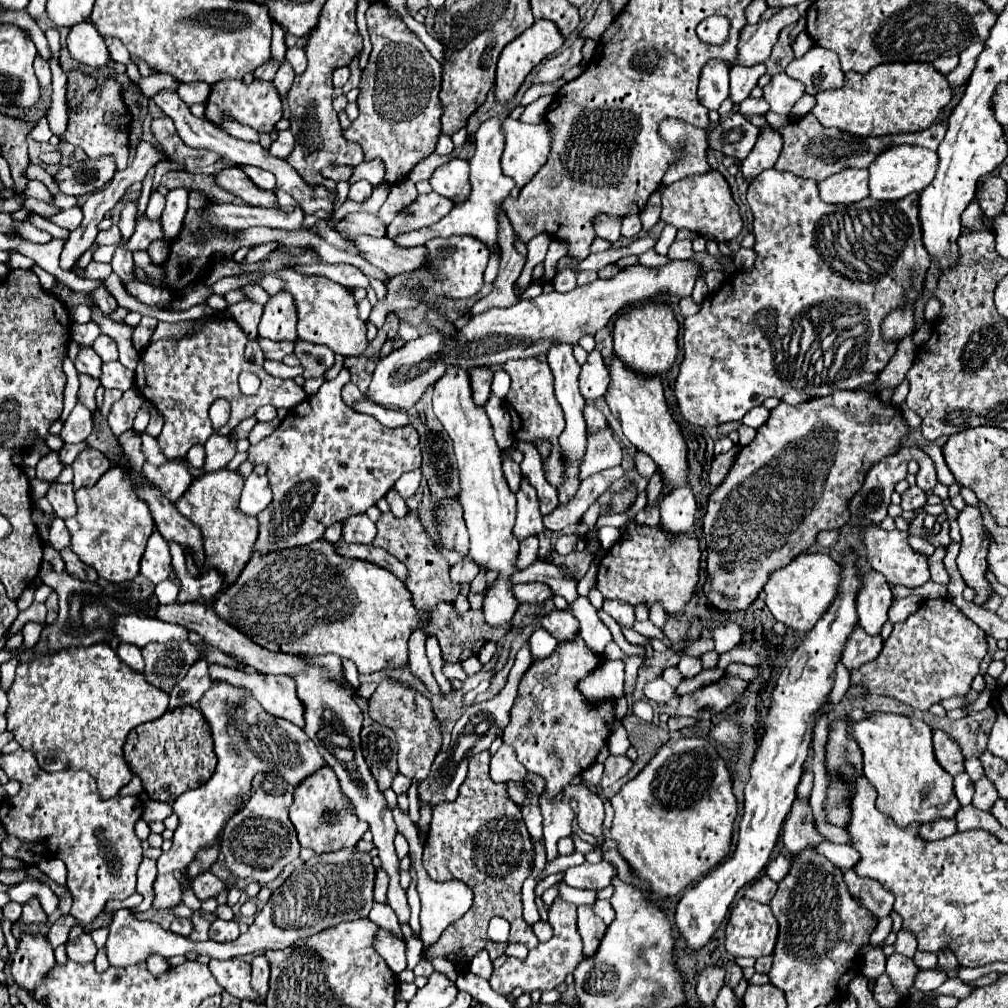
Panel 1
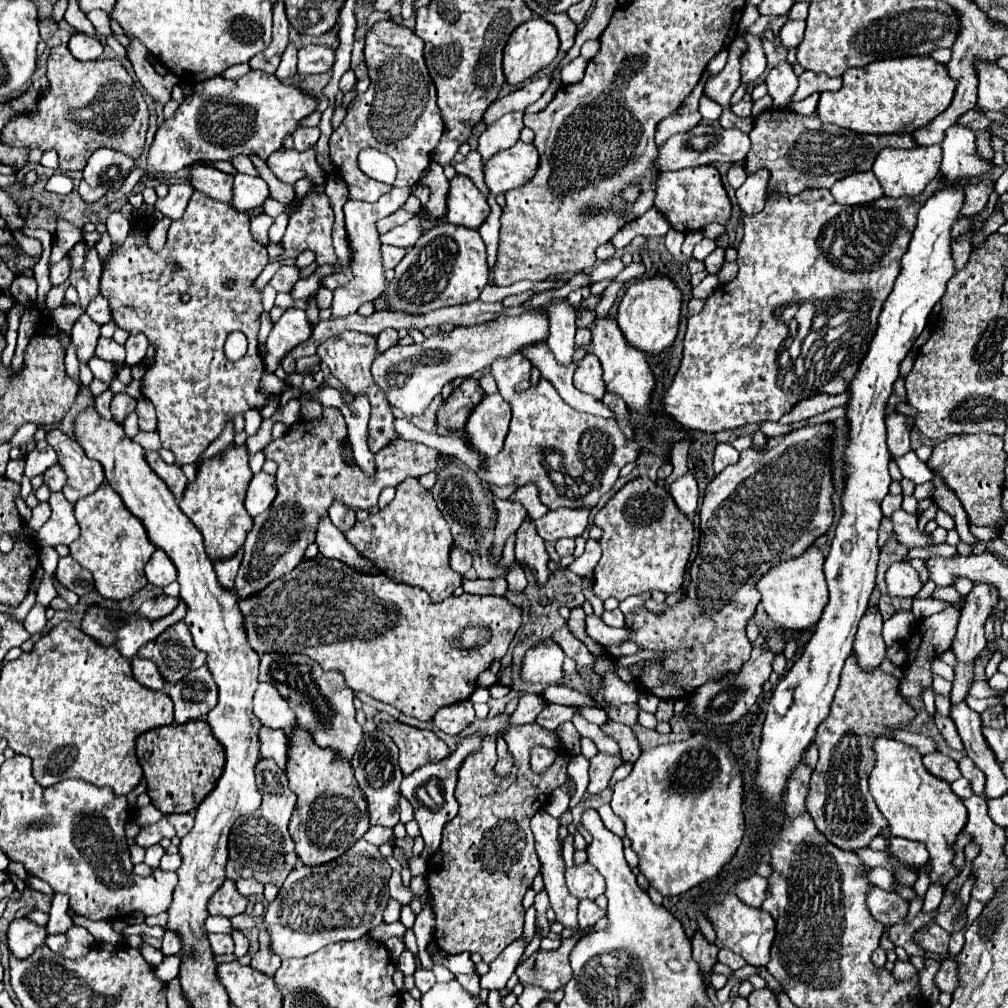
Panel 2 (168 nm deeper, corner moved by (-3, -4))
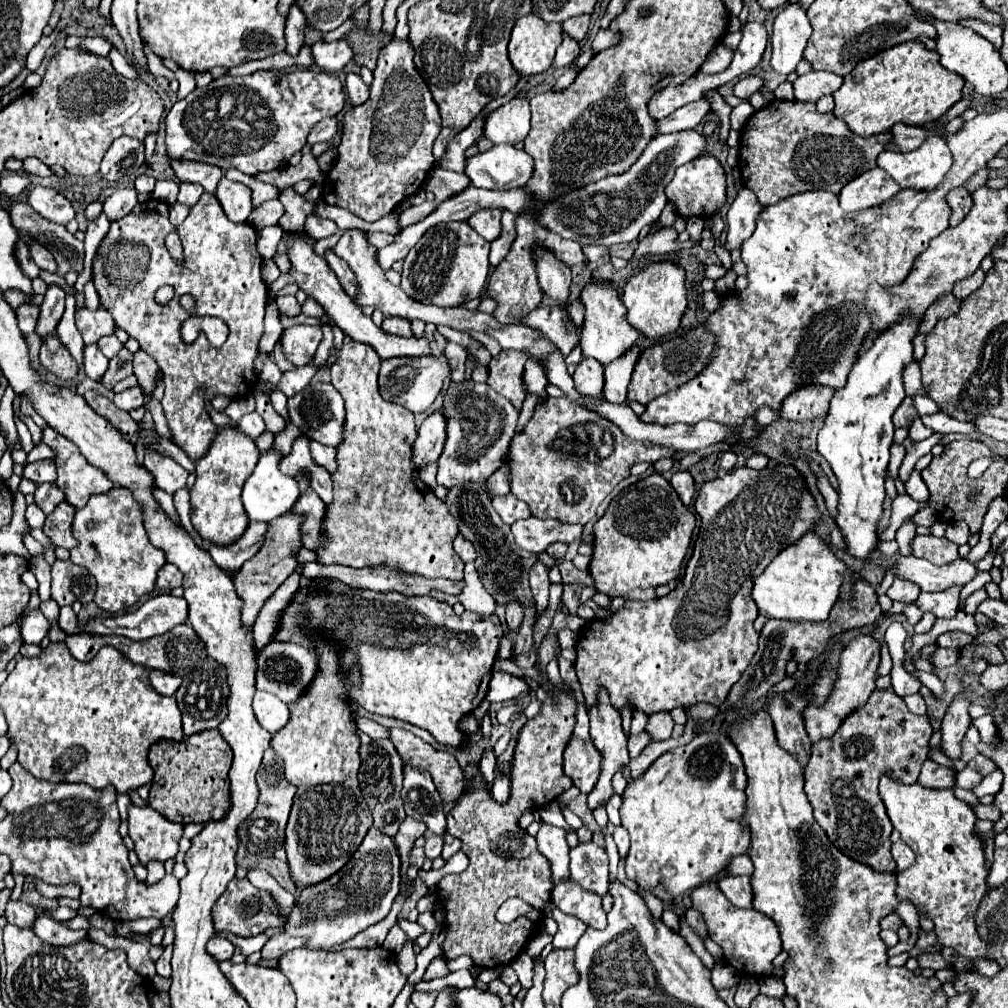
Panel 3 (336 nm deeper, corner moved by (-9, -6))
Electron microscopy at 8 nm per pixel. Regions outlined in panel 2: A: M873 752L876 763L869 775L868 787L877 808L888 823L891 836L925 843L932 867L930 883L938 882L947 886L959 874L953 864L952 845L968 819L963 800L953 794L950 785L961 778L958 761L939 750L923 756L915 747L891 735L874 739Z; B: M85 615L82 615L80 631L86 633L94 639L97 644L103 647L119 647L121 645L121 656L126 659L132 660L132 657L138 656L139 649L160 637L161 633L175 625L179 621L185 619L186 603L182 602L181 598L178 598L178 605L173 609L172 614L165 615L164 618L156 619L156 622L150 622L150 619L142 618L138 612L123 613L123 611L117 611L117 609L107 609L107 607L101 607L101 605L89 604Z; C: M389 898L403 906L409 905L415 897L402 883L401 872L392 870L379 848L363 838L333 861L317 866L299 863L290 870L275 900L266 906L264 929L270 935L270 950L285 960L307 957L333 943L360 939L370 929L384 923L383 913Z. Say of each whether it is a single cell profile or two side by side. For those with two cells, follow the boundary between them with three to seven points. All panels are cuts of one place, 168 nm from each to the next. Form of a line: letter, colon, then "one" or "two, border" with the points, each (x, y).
A: two, border (924, 756), (922, 758), (924, 767), (932, 774), (949, 783)
B: one
C: two, border (392, 870), (386, 883), (390, 897)

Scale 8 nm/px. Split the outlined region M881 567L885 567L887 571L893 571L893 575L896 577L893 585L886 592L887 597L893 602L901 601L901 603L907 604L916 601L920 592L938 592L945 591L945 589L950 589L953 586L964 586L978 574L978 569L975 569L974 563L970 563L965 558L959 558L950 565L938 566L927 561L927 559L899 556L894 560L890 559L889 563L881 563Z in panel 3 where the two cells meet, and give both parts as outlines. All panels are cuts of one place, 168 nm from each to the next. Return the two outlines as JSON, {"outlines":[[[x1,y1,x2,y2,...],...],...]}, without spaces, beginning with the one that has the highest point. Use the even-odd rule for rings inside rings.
{"outlines":[[[899,556,894,560,890,559,889,563,881,563,881,567,885,567,887,571,893,571,893,575,897,579,915,583,915,585,919,586,920,592,938,592,945,591,945,589,950,589,953,586,964,586,978,574,978,569,975,569,974,563,970,563,965,558,959,558,950,565,938,566,927,561,927,559,914,556]],[[896,578,893,581,893,585,891,585,886,592,886,595,893,602,901,601,901,603,911,604,918,599,920,589,915,583]]]}

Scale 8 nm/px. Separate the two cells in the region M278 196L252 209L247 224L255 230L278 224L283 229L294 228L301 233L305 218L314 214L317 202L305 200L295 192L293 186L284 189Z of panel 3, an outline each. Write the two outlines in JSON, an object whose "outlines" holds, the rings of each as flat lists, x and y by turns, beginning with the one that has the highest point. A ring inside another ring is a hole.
{"outlines":[[[293,186,284,189,278,196,279,201,285,208,285,214,280,217,278,225,283,229,294,228,294,230,299,230,301,233,305,218,314,214,317,202,305,200,295,192]],[[279,198,271,199,252,209,247,218,247,224,252,225,255,230,262,229,268,225,278,224,283,214,285,214,285,208]]]}

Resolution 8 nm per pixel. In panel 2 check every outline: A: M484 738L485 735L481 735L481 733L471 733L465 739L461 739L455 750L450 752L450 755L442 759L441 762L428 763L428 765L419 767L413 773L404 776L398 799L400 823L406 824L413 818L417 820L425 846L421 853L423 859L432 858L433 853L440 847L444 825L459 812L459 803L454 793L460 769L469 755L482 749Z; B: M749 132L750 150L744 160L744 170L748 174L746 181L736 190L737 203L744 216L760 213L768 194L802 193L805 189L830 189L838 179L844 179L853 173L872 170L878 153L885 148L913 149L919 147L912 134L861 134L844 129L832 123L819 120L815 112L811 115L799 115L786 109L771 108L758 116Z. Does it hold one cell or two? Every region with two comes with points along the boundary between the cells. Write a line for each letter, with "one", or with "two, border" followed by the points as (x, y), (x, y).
A: two, border (400, 794), (412, 806), (414, 817)
B: two, border (748, 174), (760, 167), (764, 167), (769, 172), (768, 186), (766, 188), (768, 193)

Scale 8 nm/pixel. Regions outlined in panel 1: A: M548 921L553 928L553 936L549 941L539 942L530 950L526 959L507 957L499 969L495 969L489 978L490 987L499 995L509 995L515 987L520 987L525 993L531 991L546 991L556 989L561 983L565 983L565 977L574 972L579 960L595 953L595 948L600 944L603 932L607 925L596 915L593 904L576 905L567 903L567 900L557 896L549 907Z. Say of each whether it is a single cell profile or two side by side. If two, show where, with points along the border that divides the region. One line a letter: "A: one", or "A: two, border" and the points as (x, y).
A: two, border (577, 908), (576, 930), (582, 941), (582, 952), (585, 955)

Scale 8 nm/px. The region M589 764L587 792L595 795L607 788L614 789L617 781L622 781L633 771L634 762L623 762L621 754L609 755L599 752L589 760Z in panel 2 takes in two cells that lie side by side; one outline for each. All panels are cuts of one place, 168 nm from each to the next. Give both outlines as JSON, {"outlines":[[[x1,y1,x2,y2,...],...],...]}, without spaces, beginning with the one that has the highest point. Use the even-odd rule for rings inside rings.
{"outlines":[[[603,752,597,753,589,760,589,785,587,792,593,795,599,794,609,788,611,775,623,762,621,754,609,755]],[[626,762,622,763,615,771,613,771,613,775,611,775,611,781,609,783,609,788,614,789,615,783,617,781,622,781,625,777,629,776,629,773,633,771,634,762]]]}

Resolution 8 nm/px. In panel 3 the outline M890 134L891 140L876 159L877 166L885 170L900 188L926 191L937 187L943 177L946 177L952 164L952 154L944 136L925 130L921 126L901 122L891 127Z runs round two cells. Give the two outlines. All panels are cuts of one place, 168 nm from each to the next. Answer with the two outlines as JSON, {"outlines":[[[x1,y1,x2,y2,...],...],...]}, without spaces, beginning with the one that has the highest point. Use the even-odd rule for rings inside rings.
{"outlines":[[[899,122,890,129,891,140,887,142,885,150,908,153,918,149,925,138,936,135,935,132,925,130,921,126,907,125]],[[936,133,936,135,925,138,918,149,913,149,908,153,883,150,877,157,876,163,878,167,885,170,899,184,900,188,926,191,937,187,943,177,946,177,947,171,949,171,952,164,952,154,944,136]]]}

